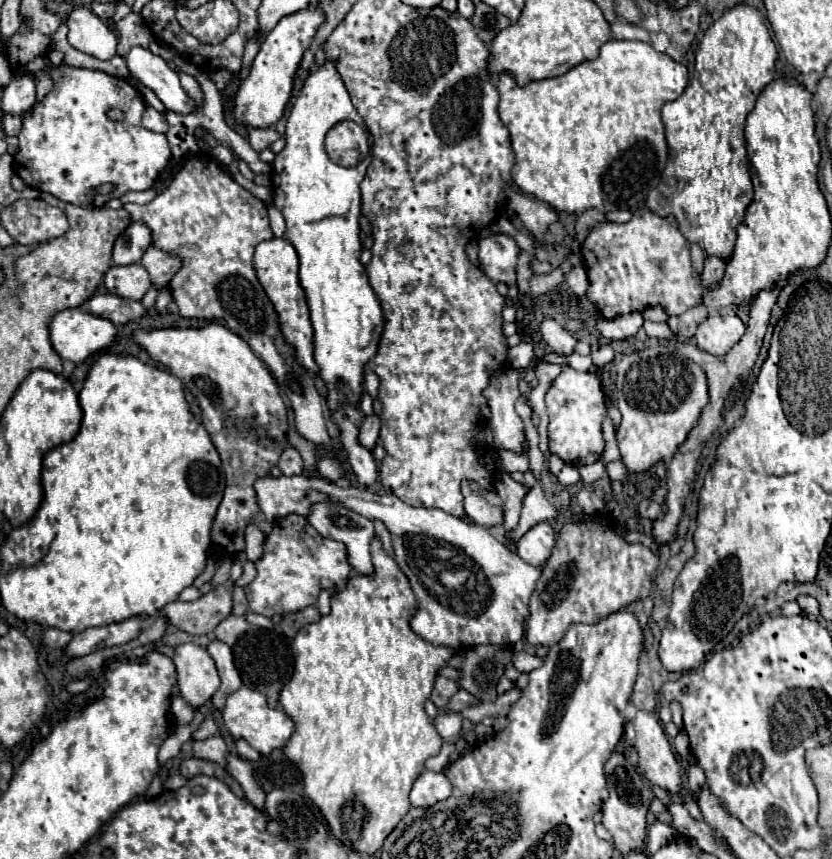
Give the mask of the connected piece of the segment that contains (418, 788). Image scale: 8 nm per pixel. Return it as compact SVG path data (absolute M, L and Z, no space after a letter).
M423 769L421 775L415 779L409 801L413 807L431 807L451 795L451 783L445 773L435 773Z

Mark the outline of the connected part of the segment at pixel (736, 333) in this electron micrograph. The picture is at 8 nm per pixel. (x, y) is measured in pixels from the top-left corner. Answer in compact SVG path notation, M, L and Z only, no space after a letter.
M735 313L709 315L695 333L695 345L711 355L725 355L745 333L743 321Z

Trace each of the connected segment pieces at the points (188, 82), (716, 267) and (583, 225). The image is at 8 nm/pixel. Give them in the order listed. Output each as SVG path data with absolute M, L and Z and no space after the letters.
M181 75L181 85L183 85L183 89L195 99L197 107L201 107L201 103L203 103L203 93L201 93L199 83L197 83L191 75Z
M709 257L705 259L705 269L701 273L701 285L705 289L713 289L721 283L723 279L723 273L725 273L725 261L719 259L719 257Z
M587 209L583 211L579 217L577 217L577 223L575 223L575 237L579 243L583 243L589 235L589 231L599 225L599 223L605 223L605 213L603 211L597 211L597 209Z

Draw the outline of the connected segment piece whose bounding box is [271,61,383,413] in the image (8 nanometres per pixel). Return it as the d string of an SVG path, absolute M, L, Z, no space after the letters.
M325 61L321 69L311 73L297 97L291 115L287 119L285 149L273 161L271 185L275 191L275 207L281 211L287 223L285 239L295 247L299 255L299 283L305 291L305 299L309 305L309 315L313 323L313 349L315 349L315 363L319 365L319 377L327 387L327 409L339 411L345 405L359 405L361 395L365 391L365 365L373 359L379 337L383 331L383 311L379 305L377 295L373 293L365 267L359 261L361 255L361 239L359 239L359 215L361 215L361 181L365 177L369 161L361 161L355 167L341 167L333 163L325 153L325 133L337 125L339 121L353 119L355 123L363 125L363 119L351 105L349 93L331 61Z

